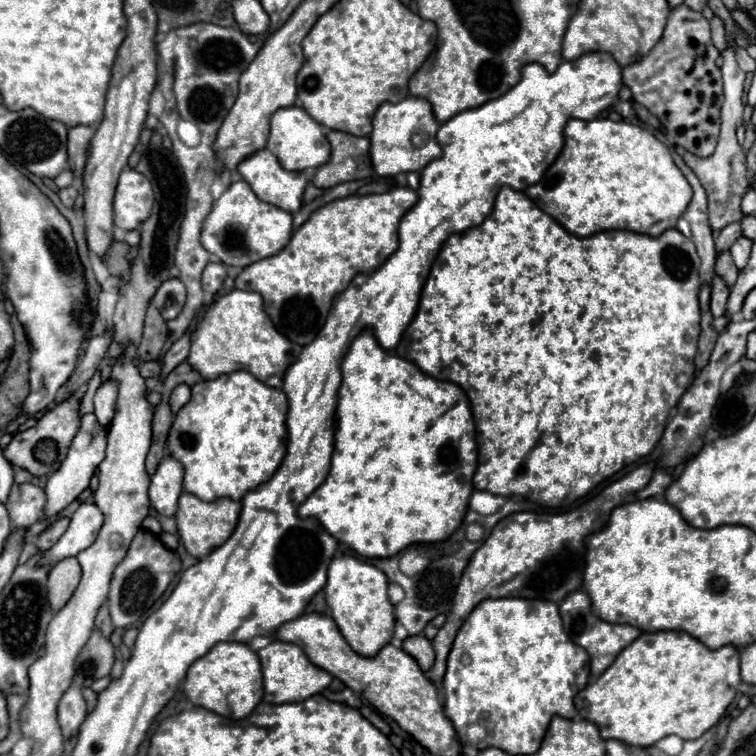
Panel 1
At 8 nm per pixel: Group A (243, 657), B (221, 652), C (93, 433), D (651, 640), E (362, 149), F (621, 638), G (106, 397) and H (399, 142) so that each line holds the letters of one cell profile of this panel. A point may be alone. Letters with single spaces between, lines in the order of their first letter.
A B
C
D
E
F
G
H

